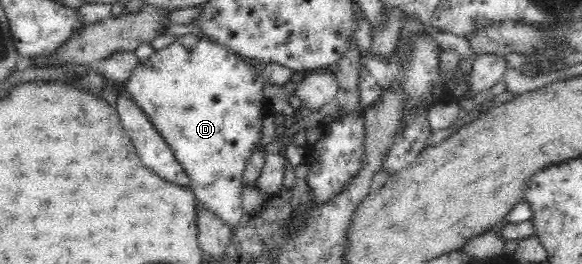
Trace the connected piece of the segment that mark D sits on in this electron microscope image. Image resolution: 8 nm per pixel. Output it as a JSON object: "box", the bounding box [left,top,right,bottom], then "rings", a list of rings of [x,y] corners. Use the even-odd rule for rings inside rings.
{"box":[66,34,273,229],"rings":[[[187,34],[175,39],[162,51],[153,52],[144,63],[139,62],[133,69],[131,77],[125,82],[108,79],[95,69],[80,68],[75,79],[71,79],[66,85],[97,95],[103,87],[108,89],[112,87],[118,98],[128,97],[138,105],[156,132],[165,139],[165,144],[173,151],[176,161],[184,169],[185,175],[189,178],[188,188],[193,192],[196,202],[209,213],[214,213],[219,221],[234,229],[246,219],[242,208],[243,171],[251,155],[259,149],[258,146],[262,147],[263,119],[273,114],[263,94],[264,83],[258,69],[228,46]]]}

